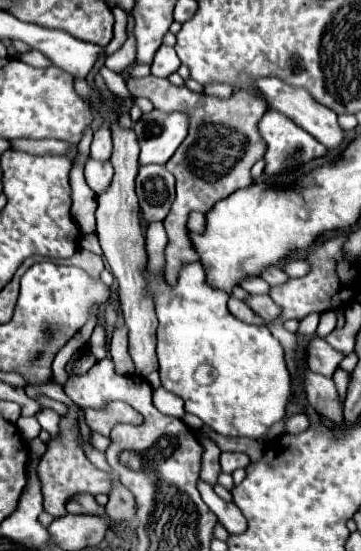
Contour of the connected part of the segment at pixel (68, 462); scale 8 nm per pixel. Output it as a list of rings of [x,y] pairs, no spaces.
[[[69,408],[69,416],[61,420],[61,434],[53,442],[47,444],[45,456],[37,462],[35,472],[41,482],[41,492],[43,492],[43,508],[51,516],[63,516],[65,514],[65,500],[77,492],[91,492],[95,494],[109,494],[113,486],[113,476],[109,472],[97,470],[87,456],[83,454],[77,436],[79,436],[79,418],[75,408]]]

